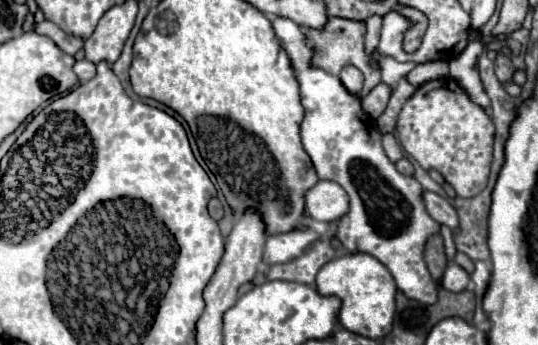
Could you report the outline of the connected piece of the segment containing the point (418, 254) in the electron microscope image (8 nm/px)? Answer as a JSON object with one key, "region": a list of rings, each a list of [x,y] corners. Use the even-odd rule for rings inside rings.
{"region":[[[276,18],[274,22],[274,32],[280,38],[284,50],[288,52],[296,78],[300,82],[300,96],[302,96],[302,106],[306,108],[306,116],[302,122],[302,146],[306,154],[310,156],[314,170],[320,180],[332,180],[340,184],[346,194],[350,196],[350,212],[344,214],[338,220],[338,238],[344,244],[346,250],[350,252],[366,252],[380,260],[394,276],[398,288],[412,300],[418,300],[422,304],[436,304],[438,294],[436,294],[436,284],[424,264],[422,250],[426,244],[426,238],[430,234],[436,234],[440,230],[440,224],[430,218],[430,214],[424,208],[422,202],[422,186],[412,178],[404,176],[396,170],[396,166],[386,158],[382,150],[382,134],[378,132],[374,120],[362,110],[360,98],[354,96],[344,88],[338,76],[330,76],[328,72],[320,68],[310,66],[310,56],[312,50],[306,46],[306,36],[298,24],[294,24],[288,18]]]}

